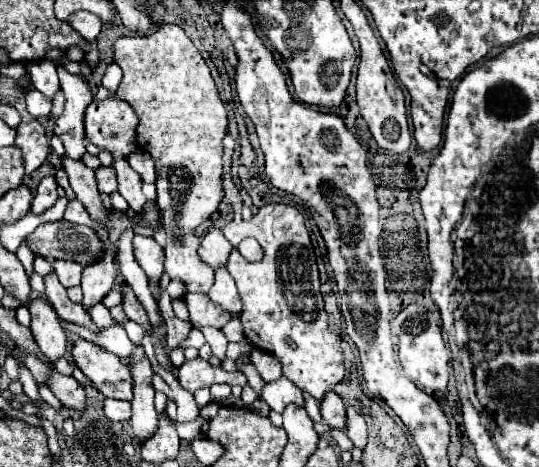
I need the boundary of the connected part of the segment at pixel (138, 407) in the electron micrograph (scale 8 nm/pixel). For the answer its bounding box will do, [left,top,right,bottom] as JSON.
[131,347,159,443]

